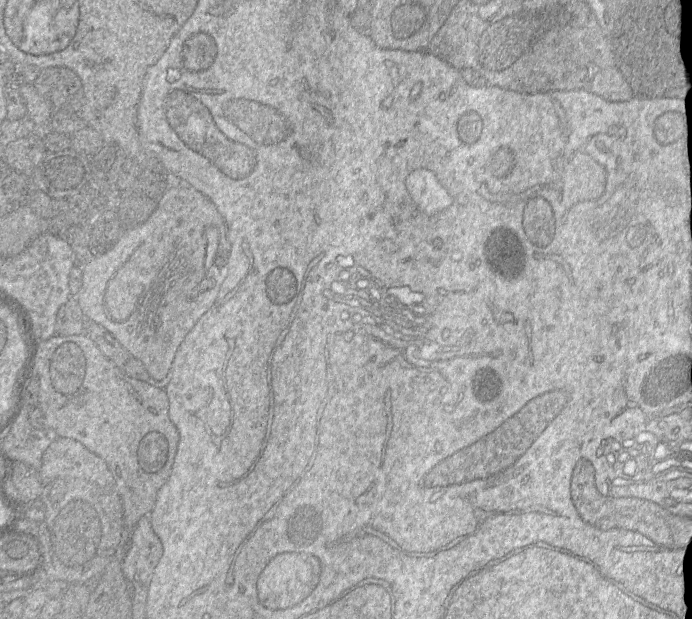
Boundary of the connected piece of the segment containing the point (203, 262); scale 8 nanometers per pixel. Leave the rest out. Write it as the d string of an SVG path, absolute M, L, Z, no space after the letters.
M172 179L172 184L159 200L156 210L143 224L133 229L123 230L121 237L110 250L102 255L93 256L88 263L82 266L82 286L76 295L76 300L87 321L93 321L105 327L131 356L142 361L153 379L160 381L169 373L176 352L186 335L214 304L224 280L228 251L229 242L226 224L216 206L208 197L194 187Z

